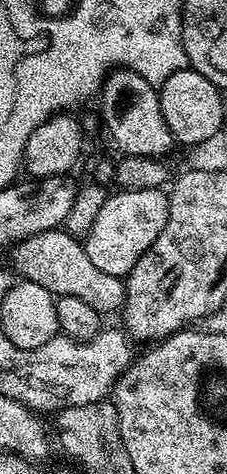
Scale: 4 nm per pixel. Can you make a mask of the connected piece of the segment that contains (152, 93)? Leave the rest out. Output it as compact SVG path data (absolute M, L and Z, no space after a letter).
M119 67L112 69L101 86L100 100L99 116L103 121L103 128L105 124L110 138L117 143L118 153L165 158L175 148L171 130L167 130L167 122L163 122L160 91L154 84L147 82L147 78L135 74L135 70Z

